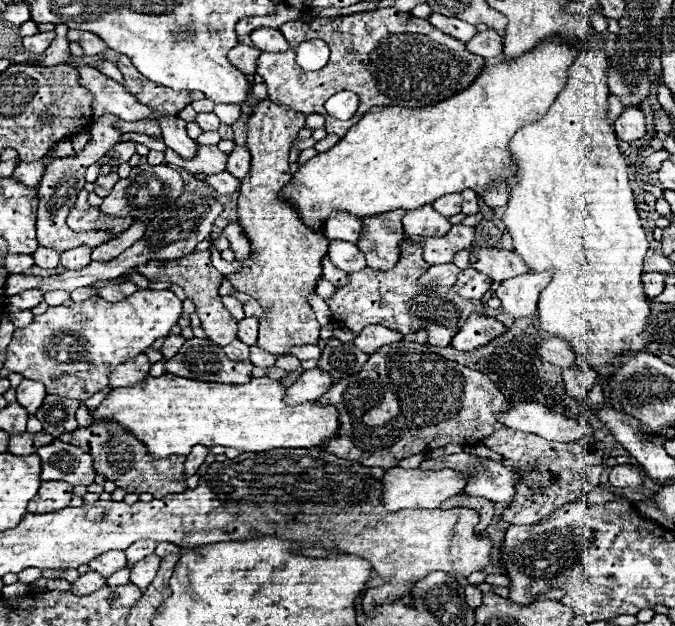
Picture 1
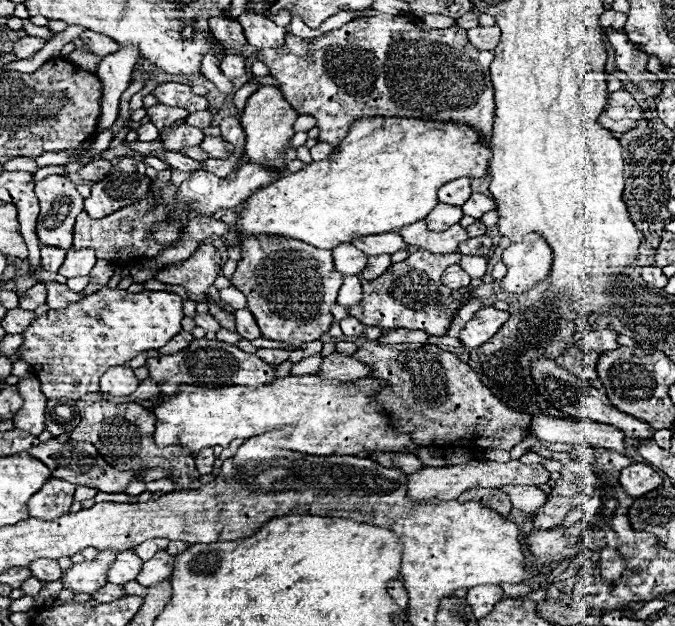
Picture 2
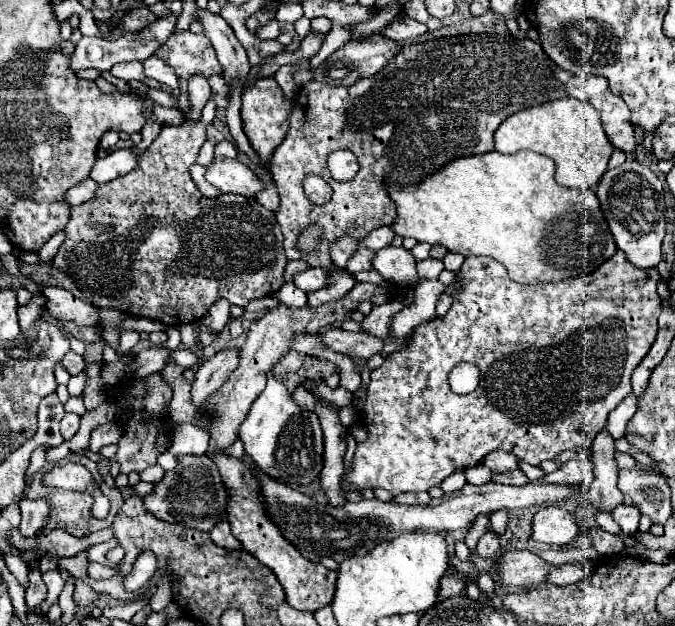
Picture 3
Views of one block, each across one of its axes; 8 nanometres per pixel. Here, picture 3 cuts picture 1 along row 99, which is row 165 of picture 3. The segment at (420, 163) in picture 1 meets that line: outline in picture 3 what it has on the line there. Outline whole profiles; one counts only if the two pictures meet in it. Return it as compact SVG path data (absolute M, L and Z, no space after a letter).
M520 150L510 156L490 152L458 158L448 168L444 166L440 172L422 180L418 186L390 190L390 198L398 206L398 218L390 228L402 238L410 236L418 242L440 244L450 252L458 252L466 258L490 256L494 260L500 260L506 266L510 278L520 284L558 282L566 278L586 276L608 258L612 258L618 248L614 244L614 238L610 236L594 190L562 188L554 180L554 172L554 160L532 150Z

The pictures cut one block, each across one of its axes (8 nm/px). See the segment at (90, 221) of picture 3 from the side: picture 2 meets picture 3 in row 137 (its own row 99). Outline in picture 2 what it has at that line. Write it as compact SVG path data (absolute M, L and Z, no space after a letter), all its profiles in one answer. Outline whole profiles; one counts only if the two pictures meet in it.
M162 82L156 86L152 92L160 104L166 106L178 106L186 108L188 112L198 112L198 110L208 110L208 100L204 96L196 96L190 92L188 84L178 84L178 82Z

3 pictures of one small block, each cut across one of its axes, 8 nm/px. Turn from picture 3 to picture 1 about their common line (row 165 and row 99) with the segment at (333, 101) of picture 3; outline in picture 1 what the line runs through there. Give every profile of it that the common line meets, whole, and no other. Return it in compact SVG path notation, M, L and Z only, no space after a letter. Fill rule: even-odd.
M396 8L358 12L342 20L318 18L312 22L286 22L278 30L292 48L278 54L262 52L258 58L256 74L264 78L268 98L278 106L306 116L322 114L326 120L324 130L340 138L374 106L424 108L438 104L468 88L486 66L486 60L470 54L464 42L434 30L428 20L414 18L410 12ZM312 38L320 38L330 46L330 62L322 70L306 72L296 64L294 48ZM340 90L352 90L360 96L356 114L344 122L334 120L324 110L324 102Z

